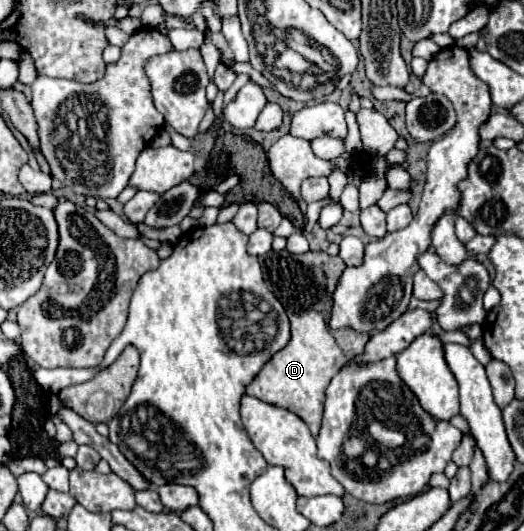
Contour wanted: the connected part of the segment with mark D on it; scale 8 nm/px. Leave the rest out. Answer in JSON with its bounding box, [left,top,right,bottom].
[247,251,351,435]

